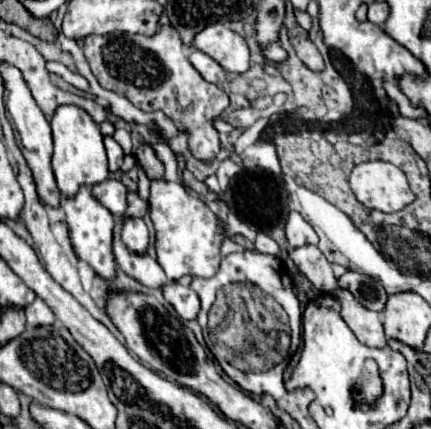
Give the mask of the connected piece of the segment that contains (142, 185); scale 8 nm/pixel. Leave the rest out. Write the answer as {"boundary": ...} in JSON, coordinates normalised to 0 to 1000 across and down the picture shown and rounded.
{"boundary":[[[316,385],[320,389],[320,445],[318,452],[332,466],[343,464],[348,455],[348,420],[339,410],[336,401],[327,392],[325,385]]]}

